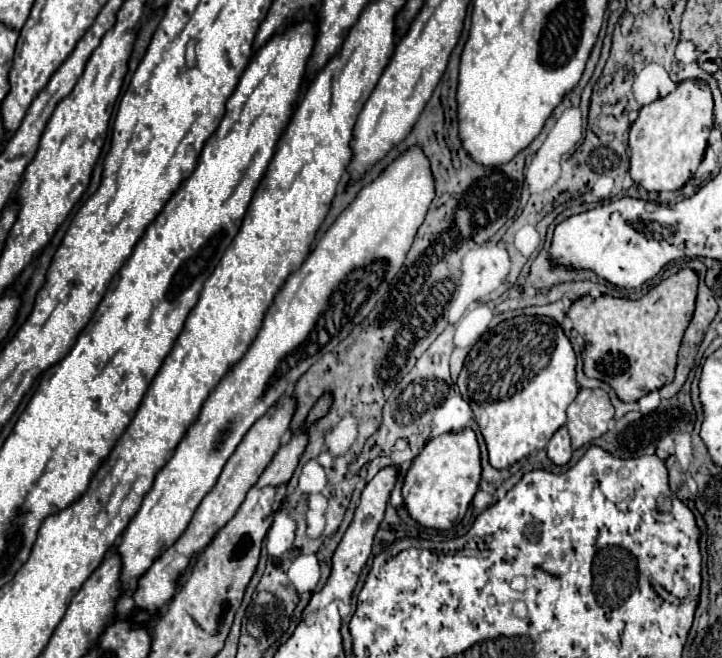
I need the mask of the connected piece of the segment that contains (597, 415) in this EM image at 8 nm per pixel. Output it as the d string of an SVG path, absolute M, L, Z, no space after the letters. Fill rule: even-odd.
M581 389L567 409L571 447L579 449L581 445L607 433L613 413L615 409L603 389Z

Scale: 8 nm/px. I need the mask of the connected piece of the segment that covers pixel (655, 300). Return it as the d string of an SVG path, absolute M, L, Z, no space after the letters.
M681 269L639 301L607 295L577 299L569 307L567 317L585 339L583 373L611 385L621 401L637 401L645 393L673 381L677 351L695 311L697 283L699 279L693 269Z

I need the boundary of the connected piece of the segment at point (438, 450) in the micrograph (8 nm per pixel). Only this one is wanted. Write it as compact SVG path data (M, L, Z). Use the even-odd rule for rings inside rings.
M471 429L439 435L423 447L403 477L403 501L409 515L431 529L451 529L467 513L481 479L481 453Z

